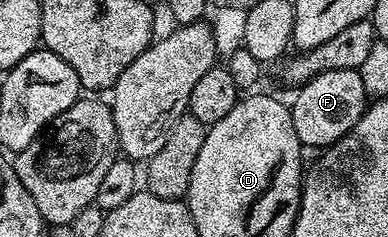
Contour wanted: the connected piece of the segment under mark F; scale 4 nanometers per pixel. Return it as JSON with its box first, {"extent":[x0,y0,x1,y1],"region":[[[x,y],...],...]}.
{"extent":[290,70,369,148],"region":[[[357,70],[321,72],[302,83],[296,90],[299,91],[295,94],[295,102],[290,103],[293,128],[300,142],[307,148],[326,148],[347,137],[369,105],[369,97]]]}

